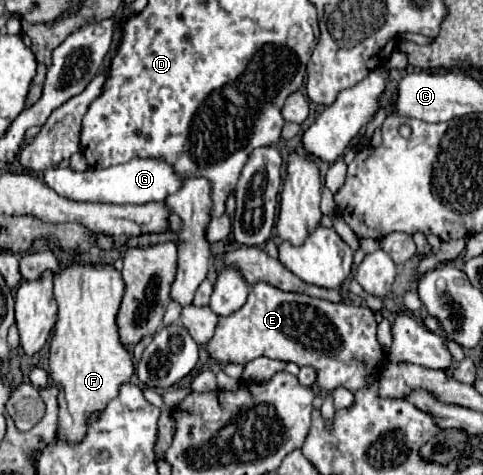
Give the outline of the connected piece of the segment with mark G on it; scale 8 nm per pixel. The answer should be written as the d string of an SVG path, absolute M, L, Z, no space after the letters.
M131 159L129 163L115 165L109 169L87 169L83 173L75 173L67 169L45 169L45 183L59 193L61 197L73 201L95 201L95 203L117 203L117 205L143 205L151 201L165 201L167 195L179 191L183 187L183 179L175 173L173 165L165 159Z

